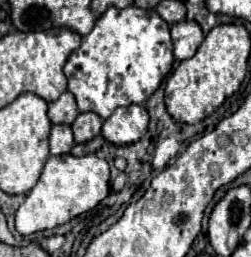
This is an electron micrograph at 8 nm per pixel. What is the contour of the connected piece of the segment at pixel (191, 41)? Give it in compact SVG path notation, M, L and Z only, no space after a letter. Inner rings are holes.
M182 20L172 26L172 42L174 42L174 56L178 60L192 58L198 46L204 40L202 28L192 20Z

